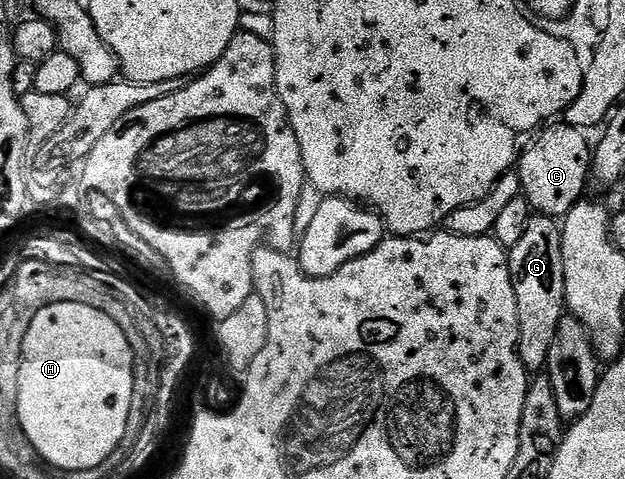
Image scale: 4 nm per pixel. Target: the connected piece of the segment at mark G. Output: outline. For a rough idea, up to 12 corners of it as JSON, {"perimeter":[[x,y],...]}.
{"perimeter":[[533,215],[508,257],[520,357],[547,369],[566,314],[560,229]]}

